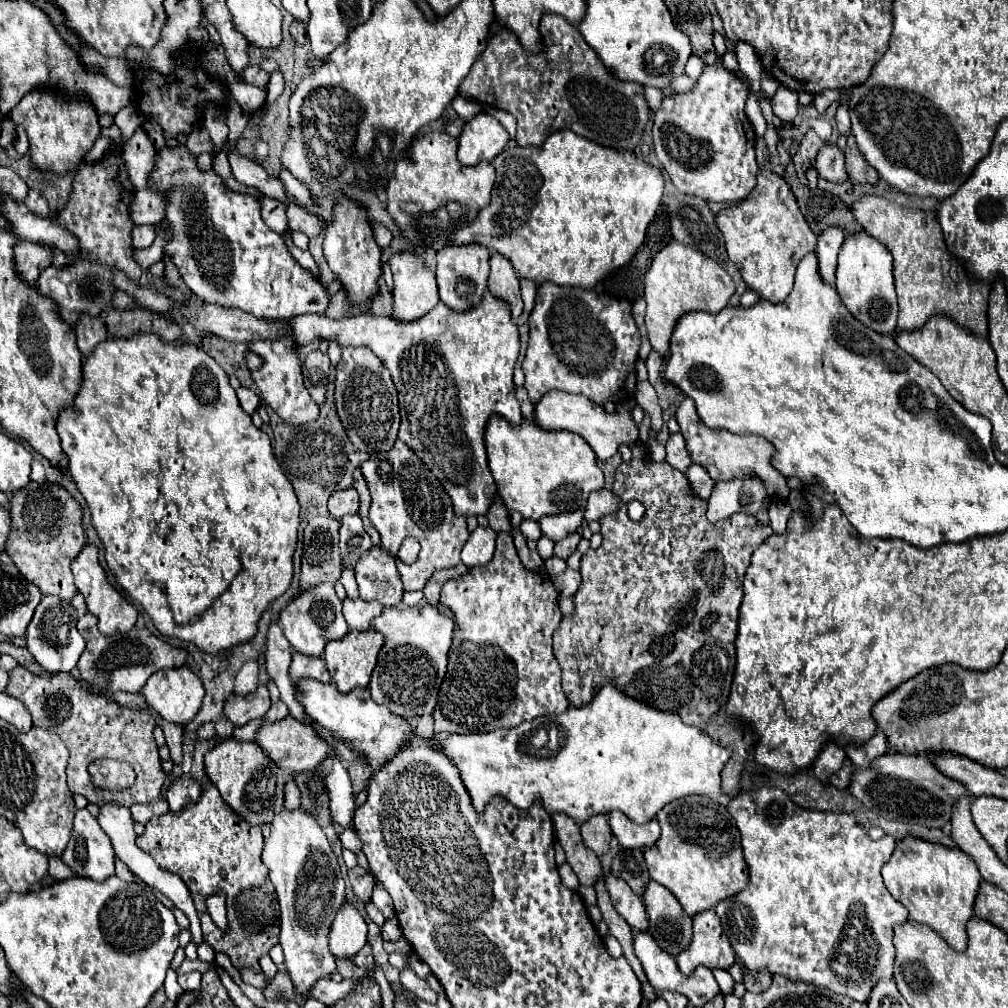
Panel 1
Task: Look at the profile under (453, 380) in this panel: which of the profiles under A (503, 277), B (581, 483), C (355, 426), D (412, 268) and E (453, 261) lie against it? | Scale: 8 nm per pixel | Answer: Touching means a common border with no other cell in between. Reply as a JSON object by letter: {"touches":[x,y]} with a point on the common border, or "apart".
{"A":{"touches":[504,302]},"B":{"touches":[485,446]},"C":{"touches":[390,376]},"D":{"touches":[414,319]},"E":{"touches":[463,311]}}

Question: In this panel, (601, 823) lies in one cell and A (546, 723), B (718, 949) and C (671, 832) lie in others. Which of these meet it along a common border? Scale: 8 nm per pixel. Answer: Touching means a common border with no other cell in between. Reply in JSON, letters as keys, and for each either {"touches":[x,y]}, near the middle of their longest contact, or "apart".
{"A":{"touches":[593,816]},"B":"apart","C":"apart"}

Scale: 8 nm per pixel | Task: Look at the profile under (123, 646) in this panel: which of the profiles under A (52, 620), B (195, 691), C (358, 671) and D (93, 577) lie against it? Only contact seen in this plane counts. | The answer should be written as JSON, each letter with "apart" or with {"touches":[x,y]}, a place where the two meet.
{"A":{"touches":[84,642]},"B":{"touches":[158,671]},"C":"apart","D":{"touches":[103,632]}}

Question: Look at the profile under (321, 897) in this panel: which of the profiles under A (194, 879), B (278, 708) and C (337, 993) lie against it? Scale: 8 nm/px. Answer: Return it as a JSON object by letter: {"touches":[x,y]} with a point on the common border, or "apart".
{"A":{"touches":[274,889]},"B":"apart","C":{"touches":[317,981]}}

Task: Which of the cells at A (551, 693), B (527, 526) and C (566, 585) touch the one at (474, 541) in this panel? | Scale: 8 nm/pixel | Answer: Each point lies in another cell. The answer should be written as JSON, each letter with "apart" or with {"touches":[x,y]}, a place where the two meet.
{"A":{"touches":[492,555]},"B":"apart","C":"apart"}

